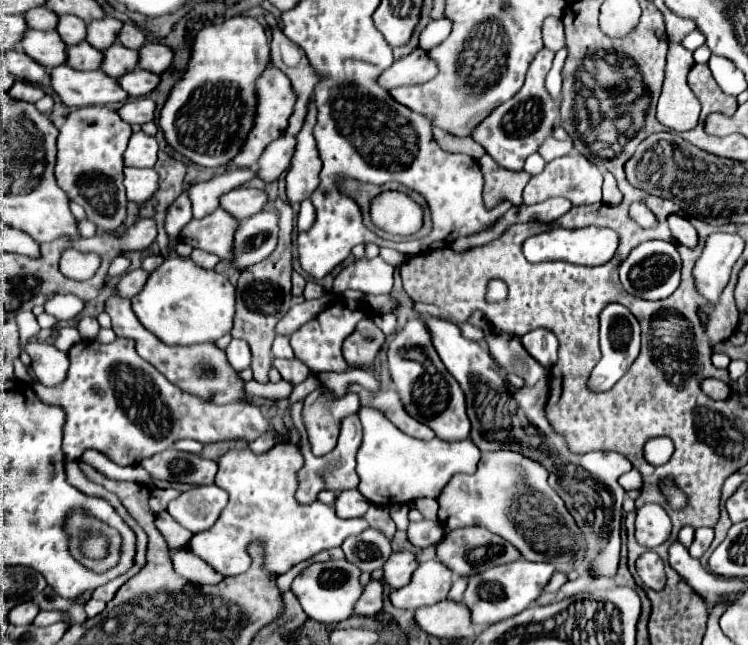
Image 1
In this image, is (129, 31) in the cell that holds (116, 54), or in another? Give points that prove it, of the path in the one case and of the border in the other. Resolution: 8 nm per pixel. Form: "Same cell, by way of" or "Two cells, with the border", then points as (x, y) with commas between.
Two cells, with the border (116, 42), (119, 42), (121, 45), (123, 45), (123, 47), (126, 47), (127, 49), (138, 50)

